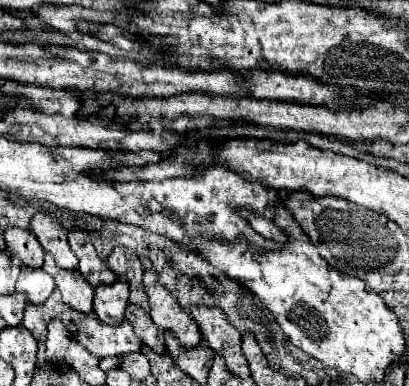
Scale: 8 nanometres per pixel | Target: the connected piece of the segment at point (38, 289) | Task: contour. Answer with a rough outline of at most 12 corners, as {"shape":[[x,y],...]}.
{"shape":[[23,268],[17,292],[43,304],[55,288],[43,270]]}

